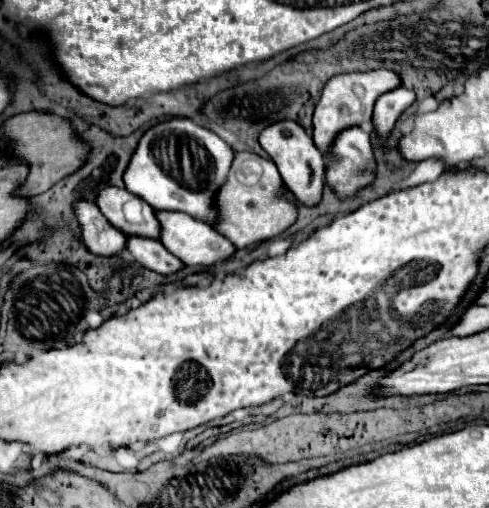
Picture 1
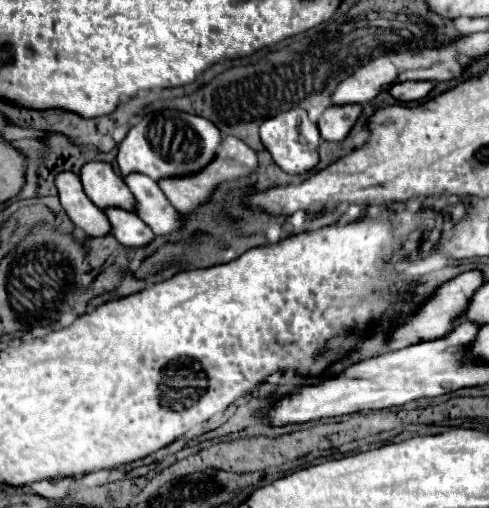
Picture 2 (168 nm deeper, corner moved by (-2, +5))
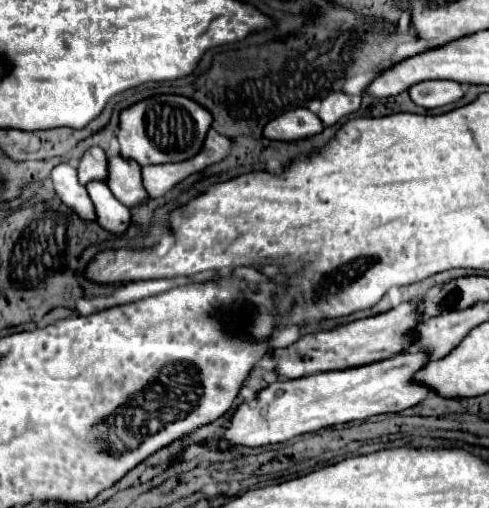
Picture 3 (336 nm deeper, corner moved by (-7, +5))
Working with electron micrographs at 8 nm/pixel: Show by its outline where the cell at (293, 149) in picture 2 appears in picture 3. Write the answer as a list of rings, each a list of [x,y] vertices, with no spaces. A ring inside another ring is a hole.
[[[299,107],[269,121],[263,129],[263,137],[275,139],[275,141],[295,141],[321,131],[323,131],[321,119],[309,109]]]

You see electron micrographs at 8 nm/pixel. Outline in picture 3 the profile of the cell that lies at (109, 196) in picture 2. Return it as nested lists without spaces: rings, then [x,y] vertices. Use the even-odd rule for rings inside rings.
[[[91,147],[83,153],[77,165],[79,183],[87,185],[89,181],[105,181],[107,175],[107,155],[99,147]]]

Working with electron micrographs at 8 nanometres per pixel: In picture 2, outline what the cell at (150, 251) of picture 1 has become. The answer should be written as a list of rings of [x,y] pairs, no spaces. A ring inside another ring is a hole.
[[[106,211],[112,223],[112,235],[124,247],[146,247],[154,241],[152,229],[138,217],[128,215],[128,211]]]

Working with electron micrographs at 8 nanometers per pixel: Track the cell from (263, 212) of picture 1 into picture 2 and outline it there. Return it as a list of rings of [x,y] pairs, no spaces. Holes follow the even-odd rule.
[[[226,135],[224,137],[224,143],[222,143],[222,149],[220,149],[220,155],[208,165],[204,167],[204,171],[200,171],[200,175],[188,175],[188,179],[168,179],[168,183],[158,183],[160,189],[164,191],[164,195],[170,199],[170,203],[180,211],[180,213],[194,213],[196,209],[204,207],[214,189],[224,183],[224,181],[232,181],[232,179],[240,179],[240,177],[248,177],[250,173],[254,173],[258,169],[258,155],[254,149],[250,149],[244,141],[232,137],[232,135]]]

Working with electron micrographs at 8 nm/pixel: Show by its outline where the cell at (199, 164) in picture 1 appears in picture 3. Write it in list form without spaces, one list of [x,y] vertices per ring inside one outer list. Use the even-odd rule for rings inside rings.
[[[155,95],[143,99],[119,113],[119,145],[121,157],[143,165],[161,165],[185,161],[201,149],[207,131],[211,129],[211,113],[199,103],[183,95]]]

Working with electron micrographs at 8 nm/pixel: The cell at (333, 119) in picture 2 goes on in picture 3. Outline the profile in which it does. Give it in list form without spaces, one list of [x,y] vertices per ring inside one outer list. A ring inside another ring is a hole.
[[[333,91],[323,99],[317,115],[323,121],[323,125],[329,127],[329,125],[337,123],[341,117],[357,111],[359,105],[361,105],[361,95],[347,95],[341,91]]]

